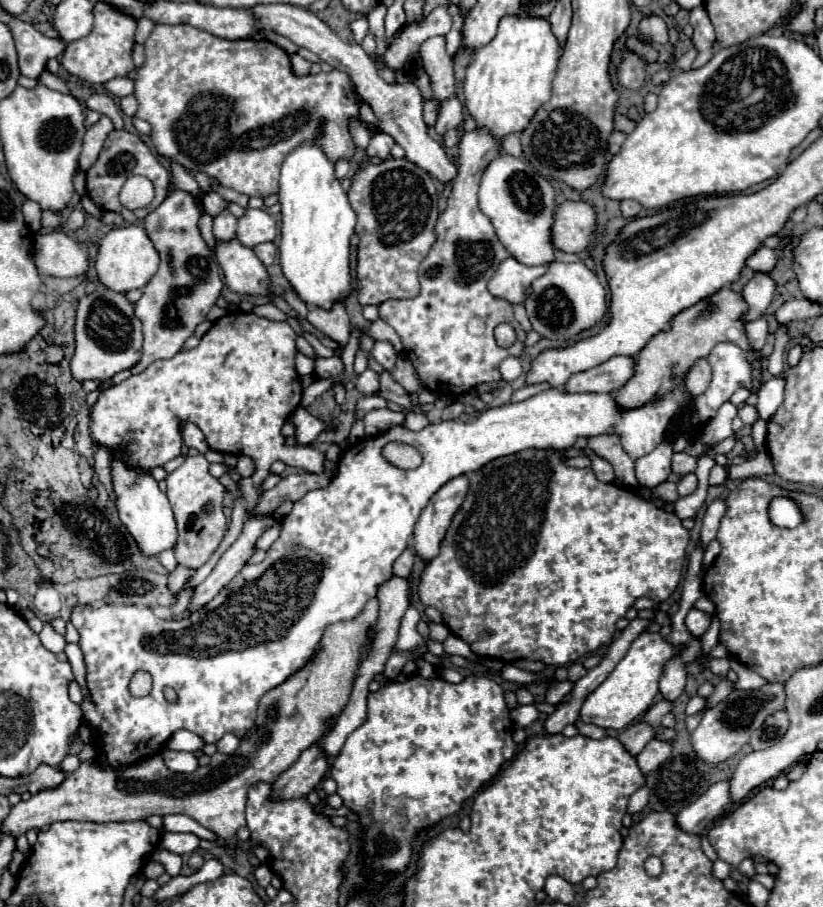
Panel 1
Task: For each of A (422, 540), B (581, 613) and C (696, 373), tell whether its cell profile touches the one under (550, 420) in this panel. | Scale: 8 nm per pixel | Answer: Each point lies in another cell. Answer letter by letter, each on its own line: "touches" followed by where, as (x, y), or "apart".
A: touches (429, 500)
B: touches (514, 453)
C: touches (707, 386)

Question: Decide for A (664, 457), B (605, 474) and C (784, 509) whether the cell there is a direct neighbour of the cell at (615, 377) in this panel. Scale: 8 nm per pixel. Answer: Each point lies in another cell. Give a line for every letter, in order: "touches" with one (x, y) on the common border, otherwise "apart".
A: apart
B: apart
C: apart

